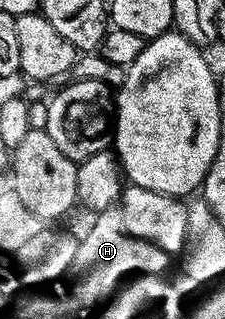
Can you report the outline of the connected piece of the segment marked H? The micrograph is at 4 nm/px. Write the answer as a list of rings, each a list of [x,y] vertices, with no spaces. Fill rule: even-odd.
[[[134,185],[124,186],[123,191],[117,197],[117,201],[113,201],[113,205],[109,205],[109,209],[98,212],[94,216],[95,219],[91,223],[91,228],[88,229],[84,235],[81,235],[79,239],[79,252],[75,258],[75,265],[73,268],[74,274],[79,274],[75,279],[75,295],[79,299],[84,299],[87,303],[95,303],[101,299],[110,300],[115,290],[122,285],[123,282],[128,279],[128,281],[134,280],[140,275],[163,275],[167,273],[167,270],[175,263],[175,258],[182,256],[184,254],[187,245],[187,208],[188,204],[184,202],[182,198],[176,197],[174,195],[166,195],[165,193],[153,193],[149,189],[141,189],[140,187]]]

